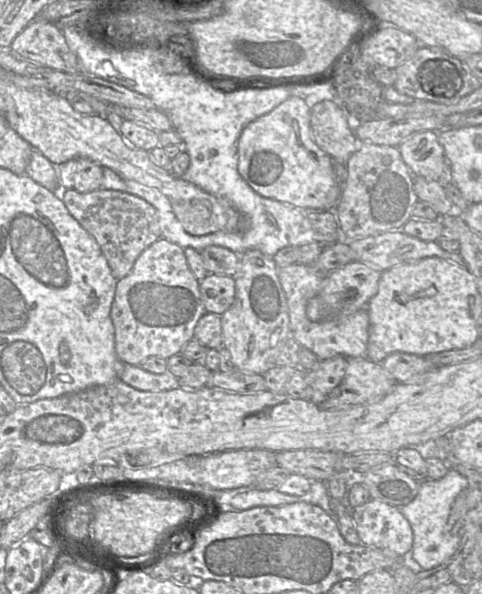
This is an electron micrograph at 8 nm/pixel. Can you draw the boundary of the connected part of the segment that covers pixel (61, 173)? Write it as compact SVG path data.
M33 149L25 174L62 200L61 189L68 190L74 186L76 163L77 159L71 159L55 166L39 151Z

